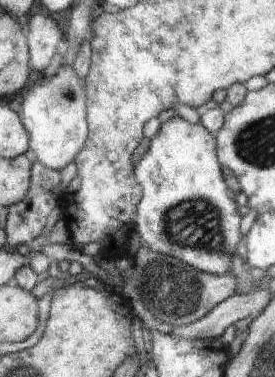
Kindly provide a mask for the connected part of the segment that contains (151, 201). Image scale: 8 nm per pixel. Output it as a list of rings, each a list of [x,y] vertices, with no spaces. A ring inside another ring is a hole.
[[[179,116],[166,120],[151,140],[144,157],[136,164],[134,173],[141,189],[135,217],[135,230],[141,245],[207,274],[226,274],[233,270],[231,257],[241,241],[238,194],[228,190],[216,154],[215,138],[202,124],[191,124]]]

